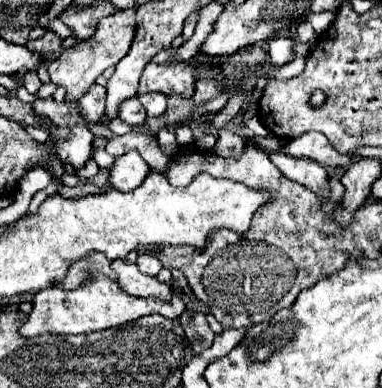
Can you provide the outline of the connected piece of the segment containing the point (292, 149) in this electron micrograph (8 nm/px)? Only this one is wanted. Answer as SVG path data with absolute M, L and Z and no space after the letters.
M309 132L299 136L297 140L287 140L281 152L287 152L289 156L295 156L295 158L311 158L321 166L331 166L331 168L337 168L337 166L347 168L353 162L353 156L337 154L323 138L321 132Z

